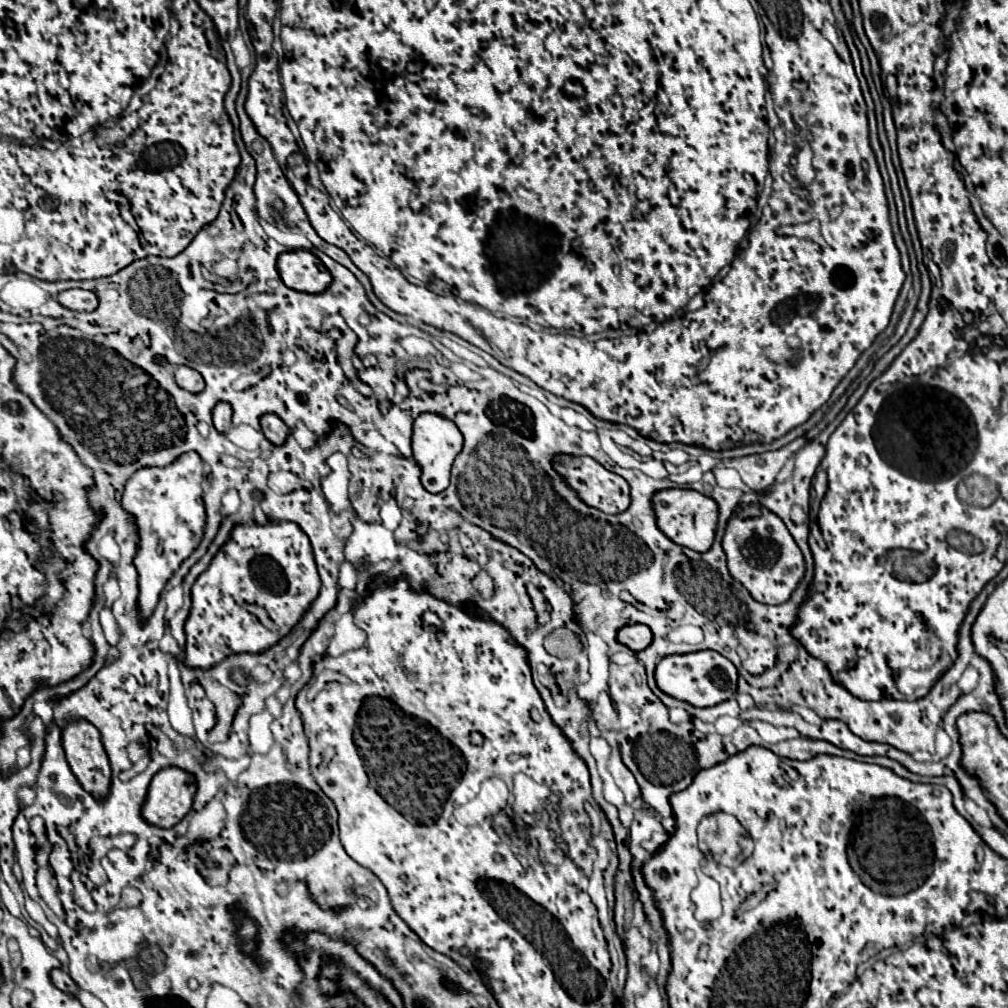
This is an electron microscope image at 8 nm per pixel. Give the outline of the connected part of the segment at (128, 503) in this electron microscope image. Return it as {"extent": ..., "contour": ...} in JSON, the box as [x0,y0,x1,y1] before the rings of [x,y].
{"extent":[123,453,205,617],"contour":[[[183,453],[171,465],[165,467],[147,467],[133,473],[133,477],[125,485],[123,509],[135,517],[139,527],[139,551],[135,557],[135,567],[139,573],[139,613],[149,617],[159,601],[159,595],[167,583],[167,579],[179,569],[181,561],[185,561],[193,549],[199,545],[205,527],[205,507],[203,507],[203,463],[197,453]]]}

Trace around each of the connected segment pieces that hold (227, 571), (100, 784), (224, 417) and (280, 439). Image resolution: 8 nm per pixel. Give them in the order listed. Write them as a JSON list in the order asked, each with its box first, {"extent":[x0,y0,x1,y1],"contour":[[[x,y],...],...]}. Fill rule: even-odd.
[{"extent":[185,521,321,669],"contour":[[[277,521],[267,525],[241,525],[237,523],[229,535],[229,539],[221,545],[219,553],[213,557],[211,565],[197,577],[191,597],[191,613],[185,623],[185,663],[189,667],[201,667],[209,669],[221,659],[225,659],[231,653],[259,653],[275,645],[281,637],[285,637],[293,625],[301,619],[301,615],[307,611],[311,601],[317,597],[321,587],[315,559],[311,553],[311,541],[309,537],[295,525],[293,521]],[[247,605],[263,607],[273,621],[273,625],[263,625],[261,619],[247,609]]]},{"extent":[63,721,111,801],"contour":[[[69,721],[63,727],[63,747],[69,767],[75,773],[81,787],[87,793],[91,793],[97,801],[103,801],[111,789],[111,767],[109,767],[109,757],[105,755],[105,749],[101,745],[99,731],[87,721]]]},{"extent":[213,401,231,433],"contour":[[[219,401],[215,407],[213,407],[213,425],[217,431],[221,433],[227,433],[227,429],[231,427],[231,405],[225,403],[225,401]]]},{"extent":[261,413,289,445],"contour":[[[267,413],[261,417],[261,431],[273,445],[285,443],[285,439],[289,435],[289,427],[273,413]]]}]

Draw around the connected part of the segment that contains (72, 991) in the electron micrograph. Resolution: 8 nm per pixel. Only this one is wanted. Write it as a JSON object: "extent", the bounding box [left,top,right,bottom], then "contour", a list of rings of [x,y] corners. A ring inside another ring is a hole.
{"extent":[51,969,79,995],"contour":[[[53,969],[53,971],[51,971],[51,981],[53,981],[53,985],[55,985],[57,989],[61,989],[61,991],[67,993],[67,995],[77,995],[77,991],[79,991],[77,983],[75,983],[63,969]]]}

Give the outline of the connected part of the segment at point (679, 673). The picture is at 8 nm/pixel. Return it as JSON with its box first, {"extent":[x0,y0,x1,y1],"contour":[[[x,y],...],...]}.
{"extent":[655,651,739,707],"contour":[[[697,651],[697,653],[687,653],[687,655],[663,657],[655,669],[655,679],[657,679],[657,685],[675,699],[687,701],[695,707],[713,707],[735,697],[739,671],[721,653]]]}

